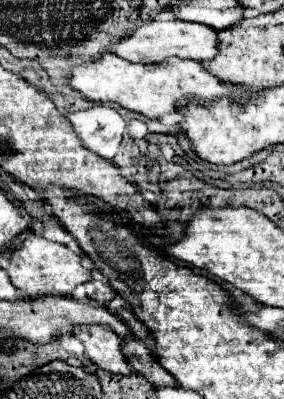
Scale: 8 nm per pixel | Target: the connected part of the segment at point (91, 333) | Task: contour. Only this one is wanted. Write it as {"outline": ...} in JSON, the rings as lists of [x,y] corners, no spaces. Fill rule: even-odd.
{"outline":[[[74,326],[72,336],[76,336],[84,348],[88,358],[110,374],[130,374],[130,366],[120,350],[118,334],[108,326]]]}

